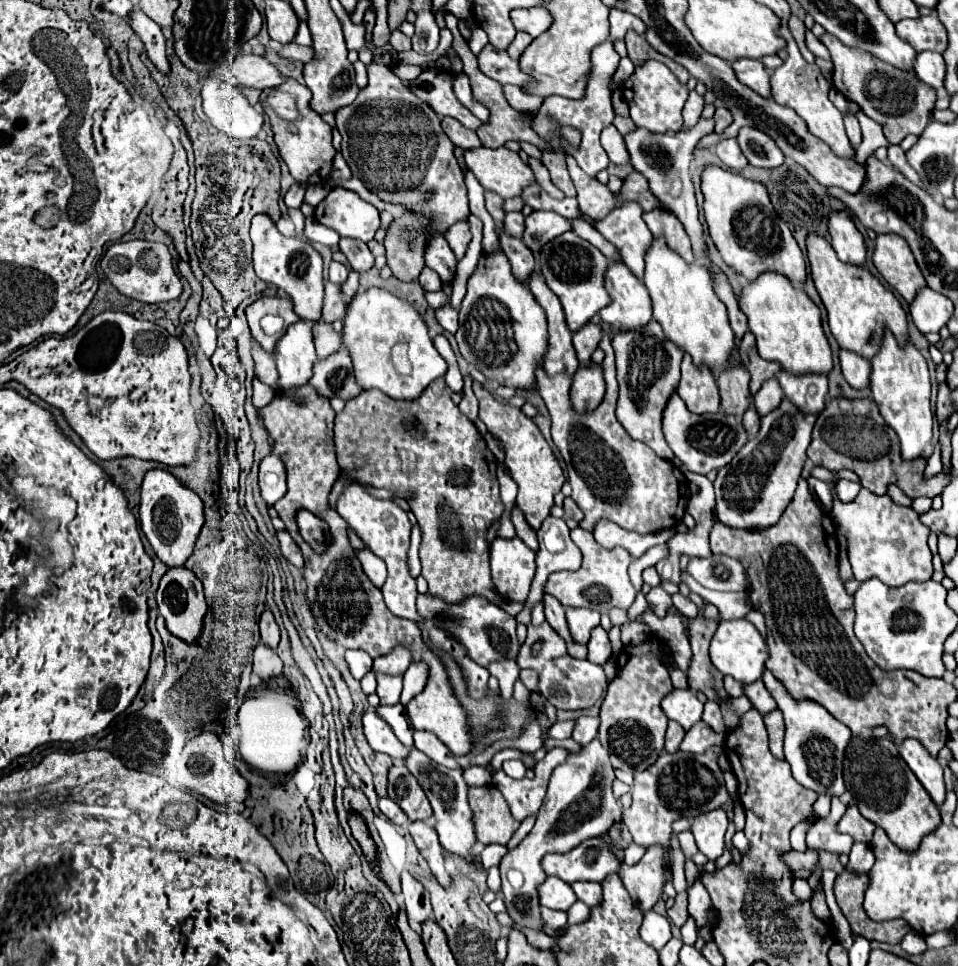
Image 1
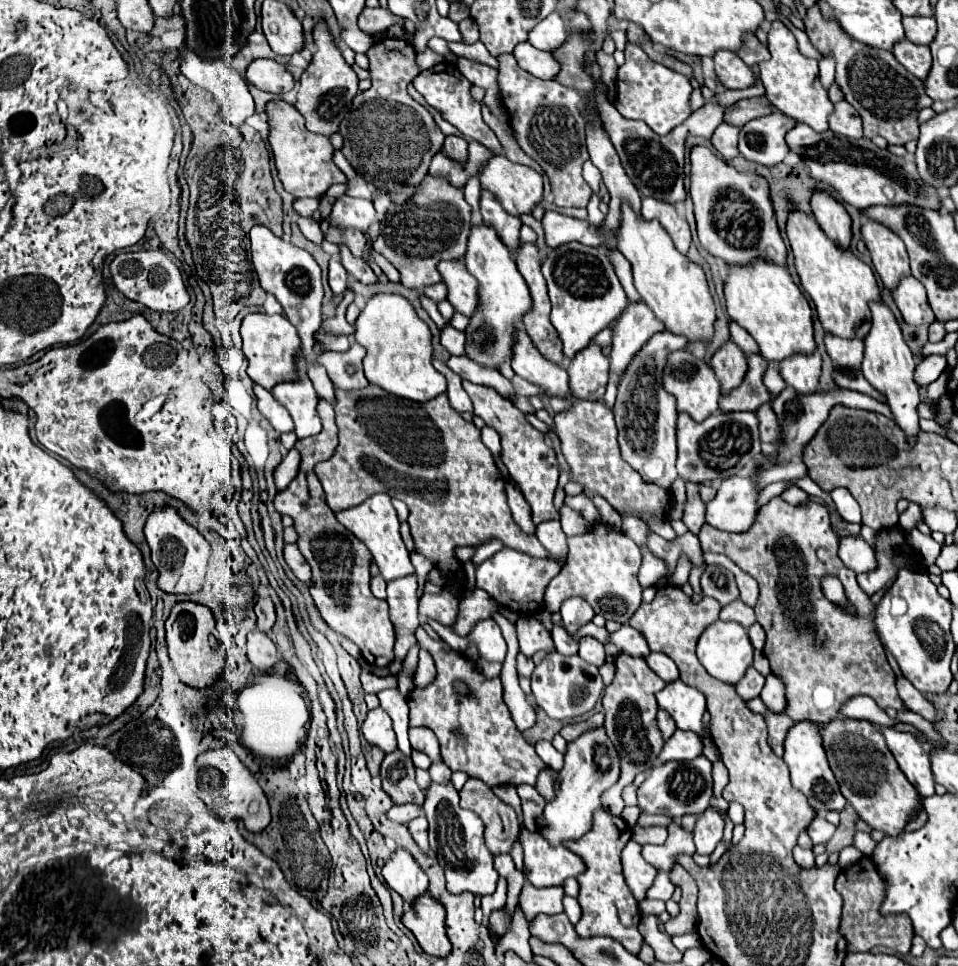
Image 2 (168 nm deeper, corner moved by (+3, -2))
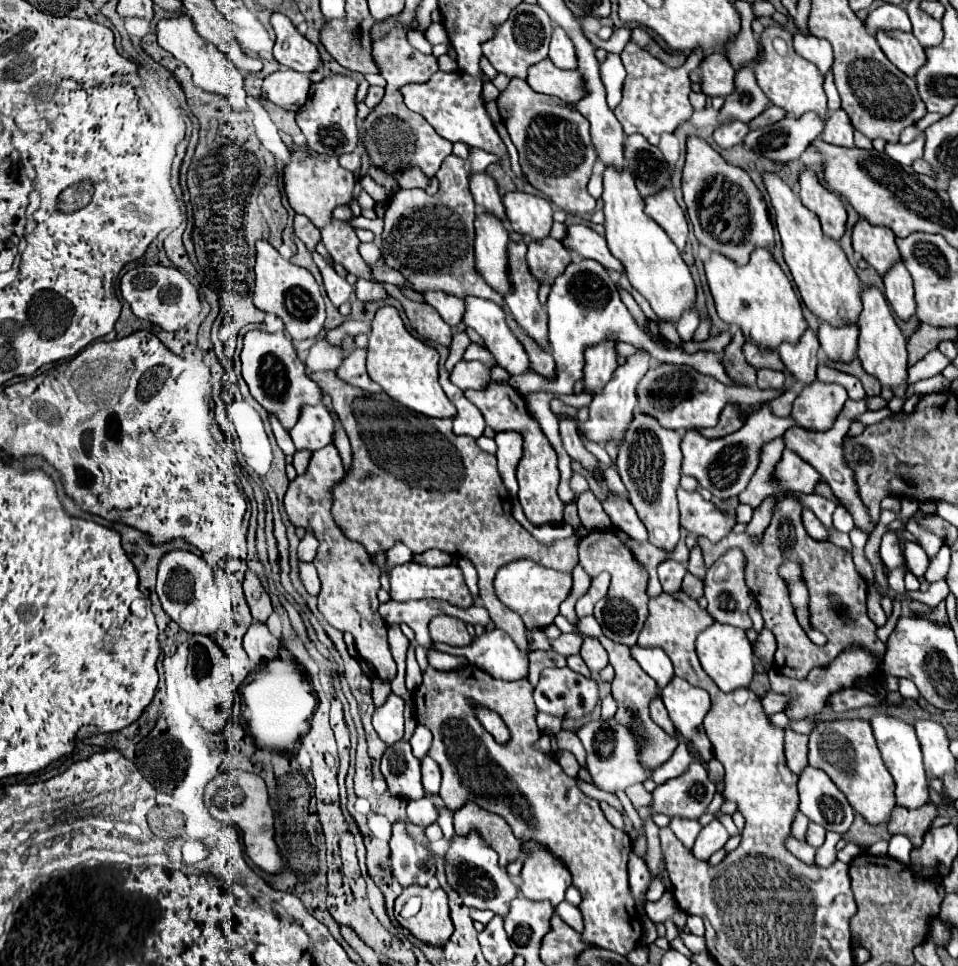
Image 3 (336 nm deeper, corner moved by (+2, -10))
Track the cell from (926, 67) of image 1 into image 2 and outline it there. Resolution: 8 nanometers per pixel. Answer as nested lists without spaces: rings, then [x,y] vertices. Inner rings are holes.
[[[903,39],[893,49],[893,55],[897,57],[897,61],[901,61],[905,65],[905,69],[909,73],[919,77],[921,81],[927,79],[927,75],[931,71],[931,61],[933,61],[931,51],[929,51],[927,45],[913,45],[907,39]]]

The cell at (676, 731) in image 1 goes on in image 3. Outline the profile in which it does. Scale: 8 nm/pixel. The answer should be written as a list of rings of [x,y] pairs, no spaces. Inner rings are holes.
[[[656,695],[652,701],[650,701],[650,717],[654,719],[654,723],[658,723],[666,733],[676,733],[674,731],[674,725],[672,725],[672,721],[670,721],[670,717],[668,717],[668,711],[666,711],[666,707],[664,707],[664,703],[662,703],[662,697],[660,695]]]

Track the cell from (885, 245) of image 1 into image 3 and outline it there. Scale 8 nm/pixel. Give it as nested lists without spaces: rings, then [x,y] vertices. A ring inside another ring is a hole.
[[[860,219],[852,229],[852,247],[862,259],[884,275],[894,261],[900,259],[896,247],[896,235],[888,227],[878,227]]]

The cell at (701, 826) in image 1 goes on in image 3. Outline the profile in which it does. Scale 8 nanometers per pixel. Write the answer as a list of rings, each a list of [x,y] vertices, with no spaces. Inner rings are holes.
[[[714,819],[712,823],[708,823],[700,831],[700,835],[698,835],[698,839],[696,839],[694,847],[692,847],[692,853],[694,853],[694,857],[698,857],[702,861],[708,861],[710,855],[716,853],[718,849],[722,849],[728,839],[730,839],[730,835],[728,835],[726,827],[720,821]]]

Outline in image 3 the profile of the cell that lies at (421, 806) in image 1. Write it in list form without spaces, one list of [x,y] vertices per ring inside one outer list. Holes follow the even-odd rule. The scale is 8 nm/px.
[[[404,739],[386,747],[382,755],[382,775],[388,789],[398,797],[412,801],[424,795],[420,761],[412,755],[410,743]]]

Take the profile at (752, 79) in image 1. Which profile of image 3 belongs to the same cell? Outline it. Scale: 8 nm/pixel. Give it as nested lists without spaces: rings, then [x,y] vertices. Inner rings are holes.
[[[710,53],[700,63],[700,85],[702,93],[710,97],[726,97],[734,91],[734,67],[722,53]]]

